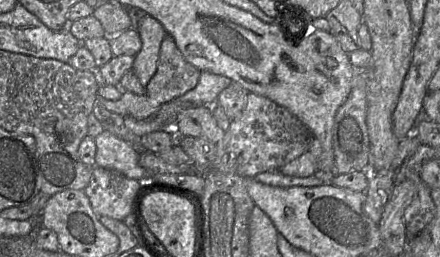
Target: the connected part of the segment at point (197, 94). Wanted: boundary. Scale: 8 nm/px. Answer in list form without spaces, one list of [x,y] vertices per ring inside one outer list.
[[[201,71],[197,85],[173,102],[196,106],[213,106],[220,92],[227,88],[231,82],[232,80],[226,76]]]

